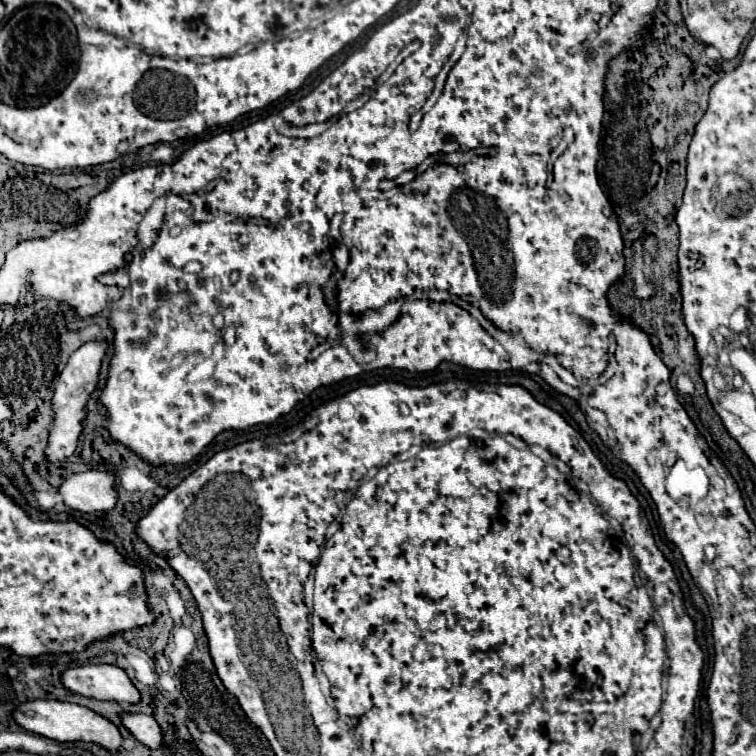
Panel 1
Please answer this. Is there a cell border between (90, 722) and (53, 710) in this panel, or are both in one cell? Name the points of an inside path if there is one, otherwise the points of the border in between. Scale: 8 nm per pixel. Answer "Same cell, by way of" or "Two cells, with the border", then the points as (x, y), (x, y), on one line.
Same cell, by way of (70, 718)

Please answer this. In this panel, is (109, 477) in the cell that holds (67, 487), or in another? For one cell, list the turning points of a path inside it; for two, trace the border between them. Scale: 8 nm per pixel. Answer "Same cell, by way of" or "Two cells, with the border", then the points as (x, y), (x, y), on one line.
Same cell, by way of (88, 480)

